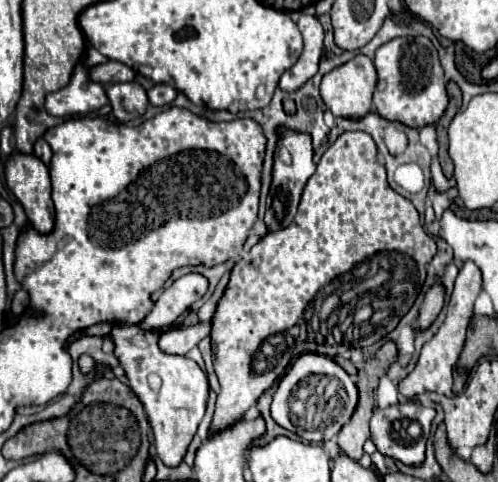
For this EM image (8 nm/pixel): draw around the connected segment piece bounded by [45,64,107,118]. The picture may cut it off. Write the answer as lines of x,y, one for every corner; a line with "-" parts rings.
83,64
75,68
65,88
47,94
47,100
45,100
47,112
61,118
93,112
93,110
99,110
103,104
107,104
105,88
103,84
89,80
87,68

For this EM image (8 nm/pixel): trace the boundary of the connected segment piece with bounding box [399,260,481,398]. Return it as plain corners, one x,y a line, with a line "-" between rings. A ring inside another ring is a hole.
467,260
463,264
463,268
459,270
457,280
455,280
455,288
453,288
453,294
451,294
449,304
447,304
447,318
445,318
445,322
441,324
439,332
423,346
415,370
399,382
399,392
405,398
413,398
413,396
419,396
423,392
437,392
437,394
453,396
453,392
451,392
451,386
453,386
453,366
455,366
455,362
457,362
457,358
459,358
459,354
463,350
465,332
467,332
469,320
473,316
473,302
475,302
479,290
481,290
481,270
471,260

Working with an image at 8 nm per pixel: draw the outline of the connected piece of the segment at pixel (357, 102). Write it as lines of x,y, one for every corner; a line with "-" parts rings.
357,54
347,64
341,64
339,68
333,68
329,74
325,74
319,90
321,90
321,98
323,98
325,106
335,116
361,118
371,110
371,96
373,96
373,90
375,90
375,82
377,82
377,72
375,72
371,58

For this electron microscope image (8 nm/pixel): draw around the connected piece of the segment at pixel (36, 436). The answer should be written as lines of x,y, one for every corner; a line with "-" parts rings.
67,415
23,428
17,436
5,442
3,456
11,456
11,460
21,460
25,456
43,454
47,450
59,450
65,457
73,458
71,448
67,448
67,424
71,424
71,418
72,416

